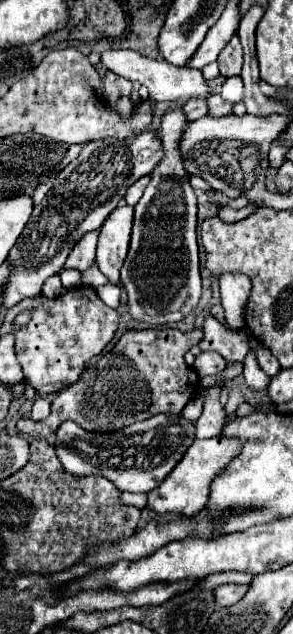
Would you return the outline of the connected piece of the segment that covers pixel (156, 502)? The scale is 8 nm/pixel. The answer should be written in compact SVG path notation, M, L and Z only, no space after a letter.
M223 437L195 441L187 449L187 453L179 461L179 465L175 465L175 471L169 473L165 477L165 481L159 483L159 487L155 487L151 493L147 493L147 509L155 511L159 515L183 515L183 517L197 515L197 511L201 511L201 507L207 503L211 477L215 477L215 473L219 473L219 469L223 469L227 465L227 461L239 453L239 449L241 449L241 445L237 441L223 439Z

